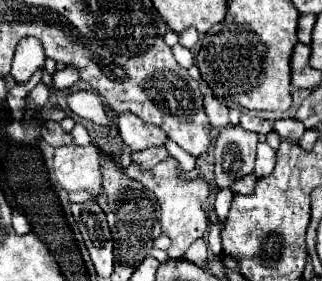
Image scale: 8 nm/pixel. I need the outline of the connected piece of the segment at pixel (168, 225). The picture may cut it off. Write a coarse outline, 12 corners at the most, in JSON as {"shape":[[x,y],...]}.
{"shape":[[171,156],[129,178],[153,190],[169,258],[205,236],[211,188]]}

